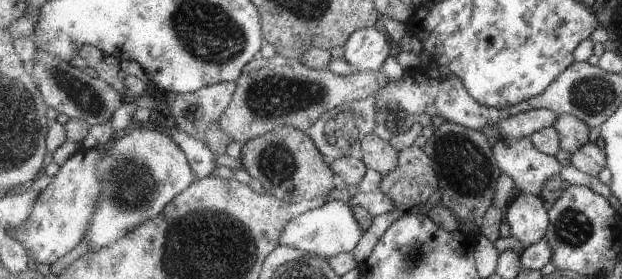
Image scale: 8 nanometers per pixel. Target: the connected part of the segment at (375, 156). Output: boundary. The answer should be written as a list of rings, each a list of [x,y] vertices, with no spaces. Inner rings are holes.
[[[369,134],[362,144],[362,159],[368,166],[379,172],[381,176],[389,174],[400,166],[400,152],[379,134]]]

